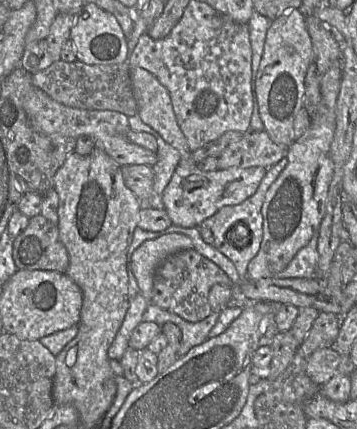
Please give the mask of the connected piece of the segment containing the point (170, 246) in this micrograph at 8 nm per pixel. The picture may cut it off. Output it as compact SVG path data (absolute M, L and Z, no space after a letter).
M172 233L146 240L133 252L131 269L148 304L152 301L153 280L159 264L169 255L189 249L193 249L193 243L188 236Z

